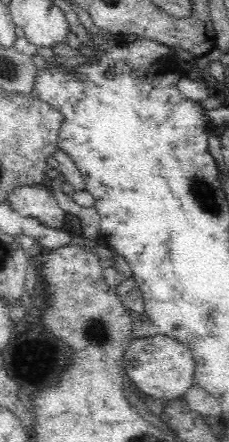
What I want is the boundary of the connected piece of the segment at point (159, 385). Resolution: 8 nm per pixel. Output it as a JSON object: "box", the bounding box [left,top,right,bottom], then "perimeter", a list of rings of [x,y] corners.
{"box":[124,333,195,402],"perimeter":[[[162,333],[150,338],[136,338],[127,342],[124,354],[124,368],[133,389],[141,396],[152,396],[163,402],[182,398],[183,394],[195,384],[195,369],[191,350],[175,339]]]}

